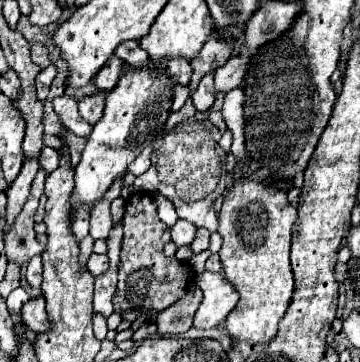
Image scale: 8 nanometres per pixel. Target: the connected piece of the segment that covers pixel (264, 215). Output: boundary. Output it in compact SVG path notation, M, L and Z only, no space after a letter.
M235 182L219 210L217 232L223 236L223 246L219 250L223 276L239 294L237 306L225 320L225 328L235 342L271 342L277 334L279 320L289 310L295 292L295 276L289 262L295 220L297 210L289 206L287 194L261 182Z

